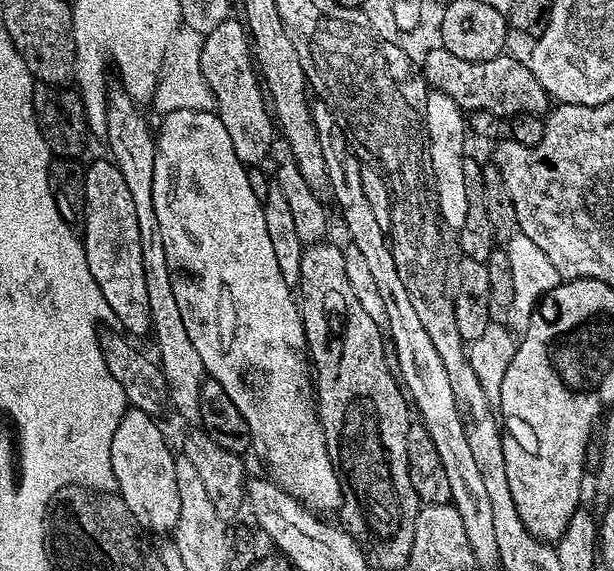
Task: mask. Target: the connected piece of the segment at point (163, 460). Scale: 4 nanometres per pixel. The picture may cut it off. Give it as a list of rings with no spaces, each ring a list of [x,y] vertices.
[[[133,409],[126,410],[120,425],[116,425],[116,433],[112,433],[110,460],[112,461],[112,473],[116,477],[118,486],[116,494],[124,501],[124,505],[128,505],[138,526],[147,532],[166,531],[170,533],[173,532],[176,521],[180,517],[180,492],[176,489],[176,469],[174,468],[176,455],[175,452],[170,452],[170,447],[166,444],[158,423],[159,420],[148,413]]]

